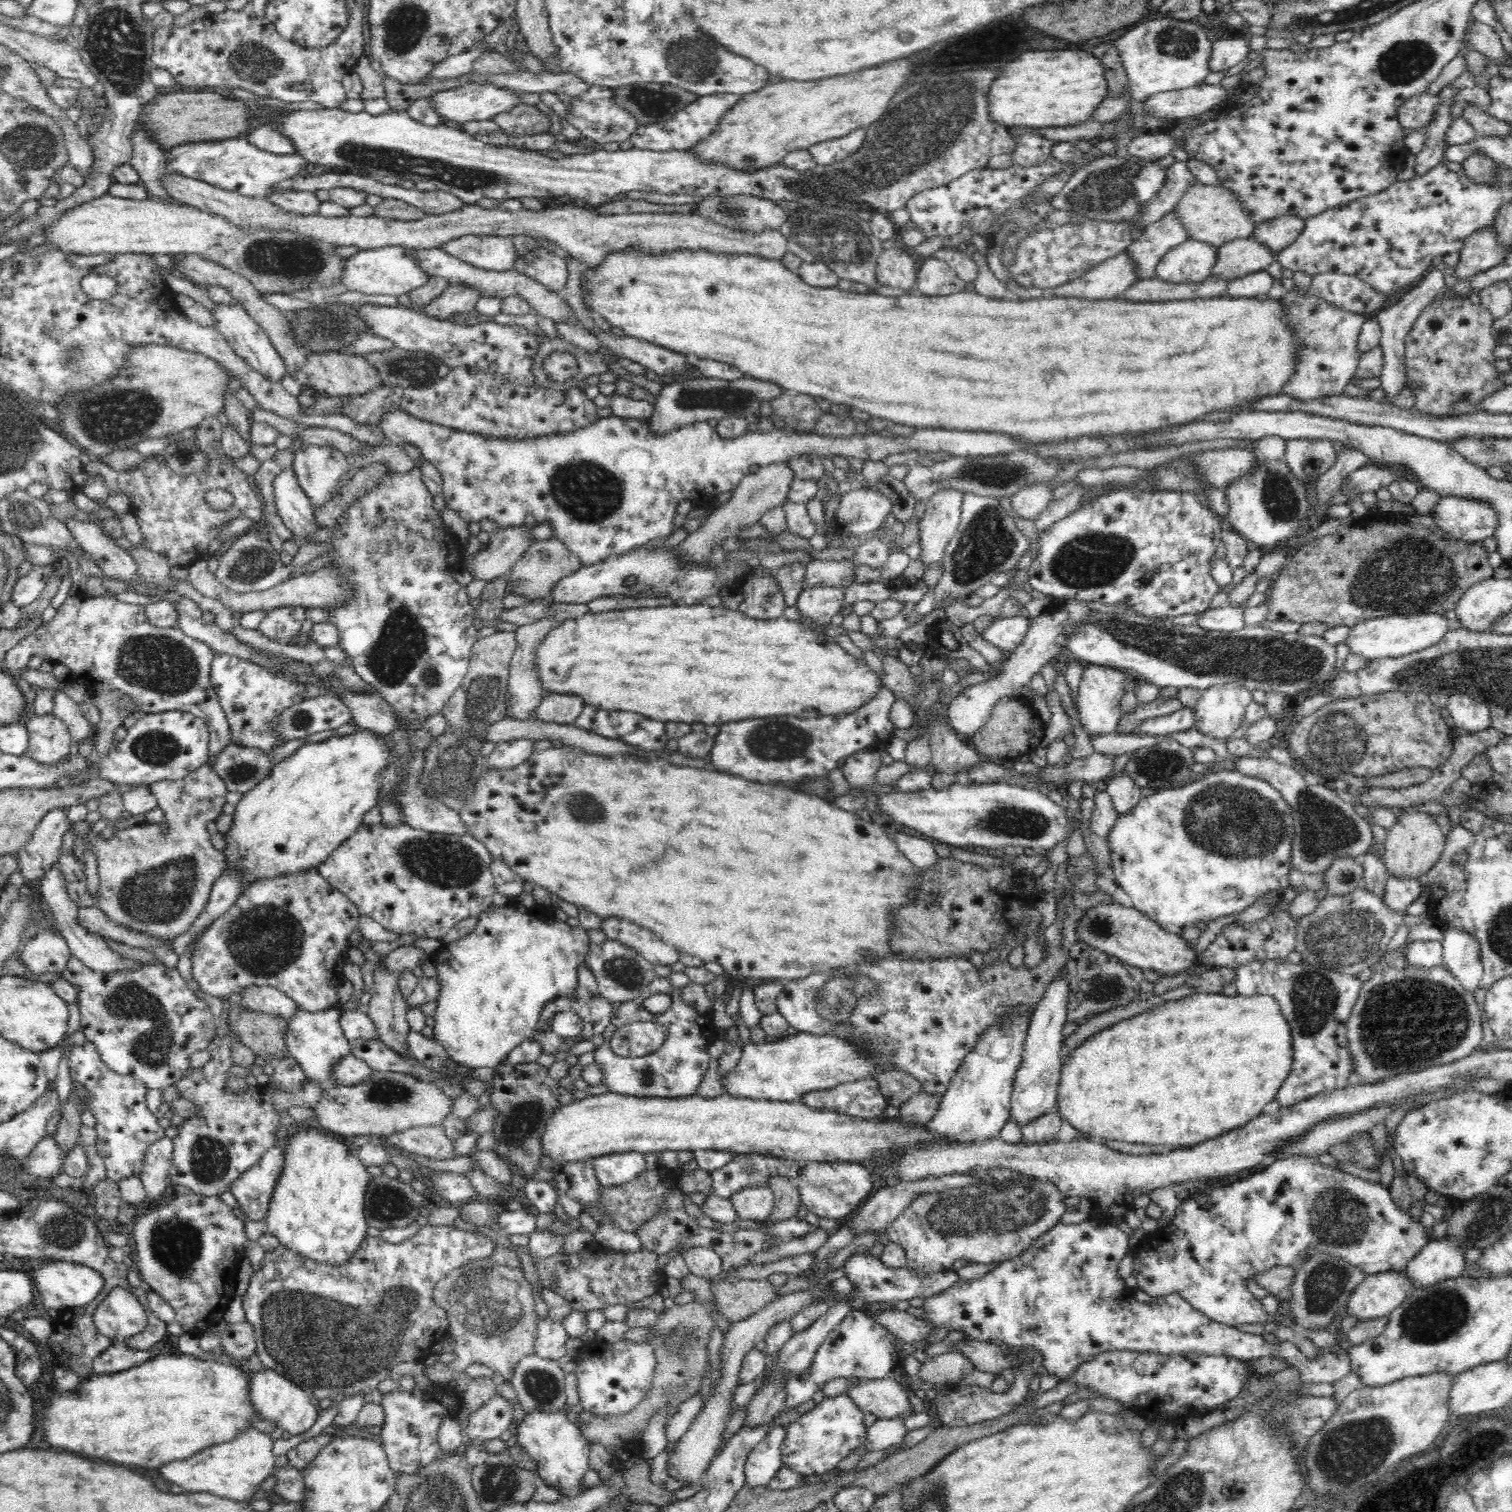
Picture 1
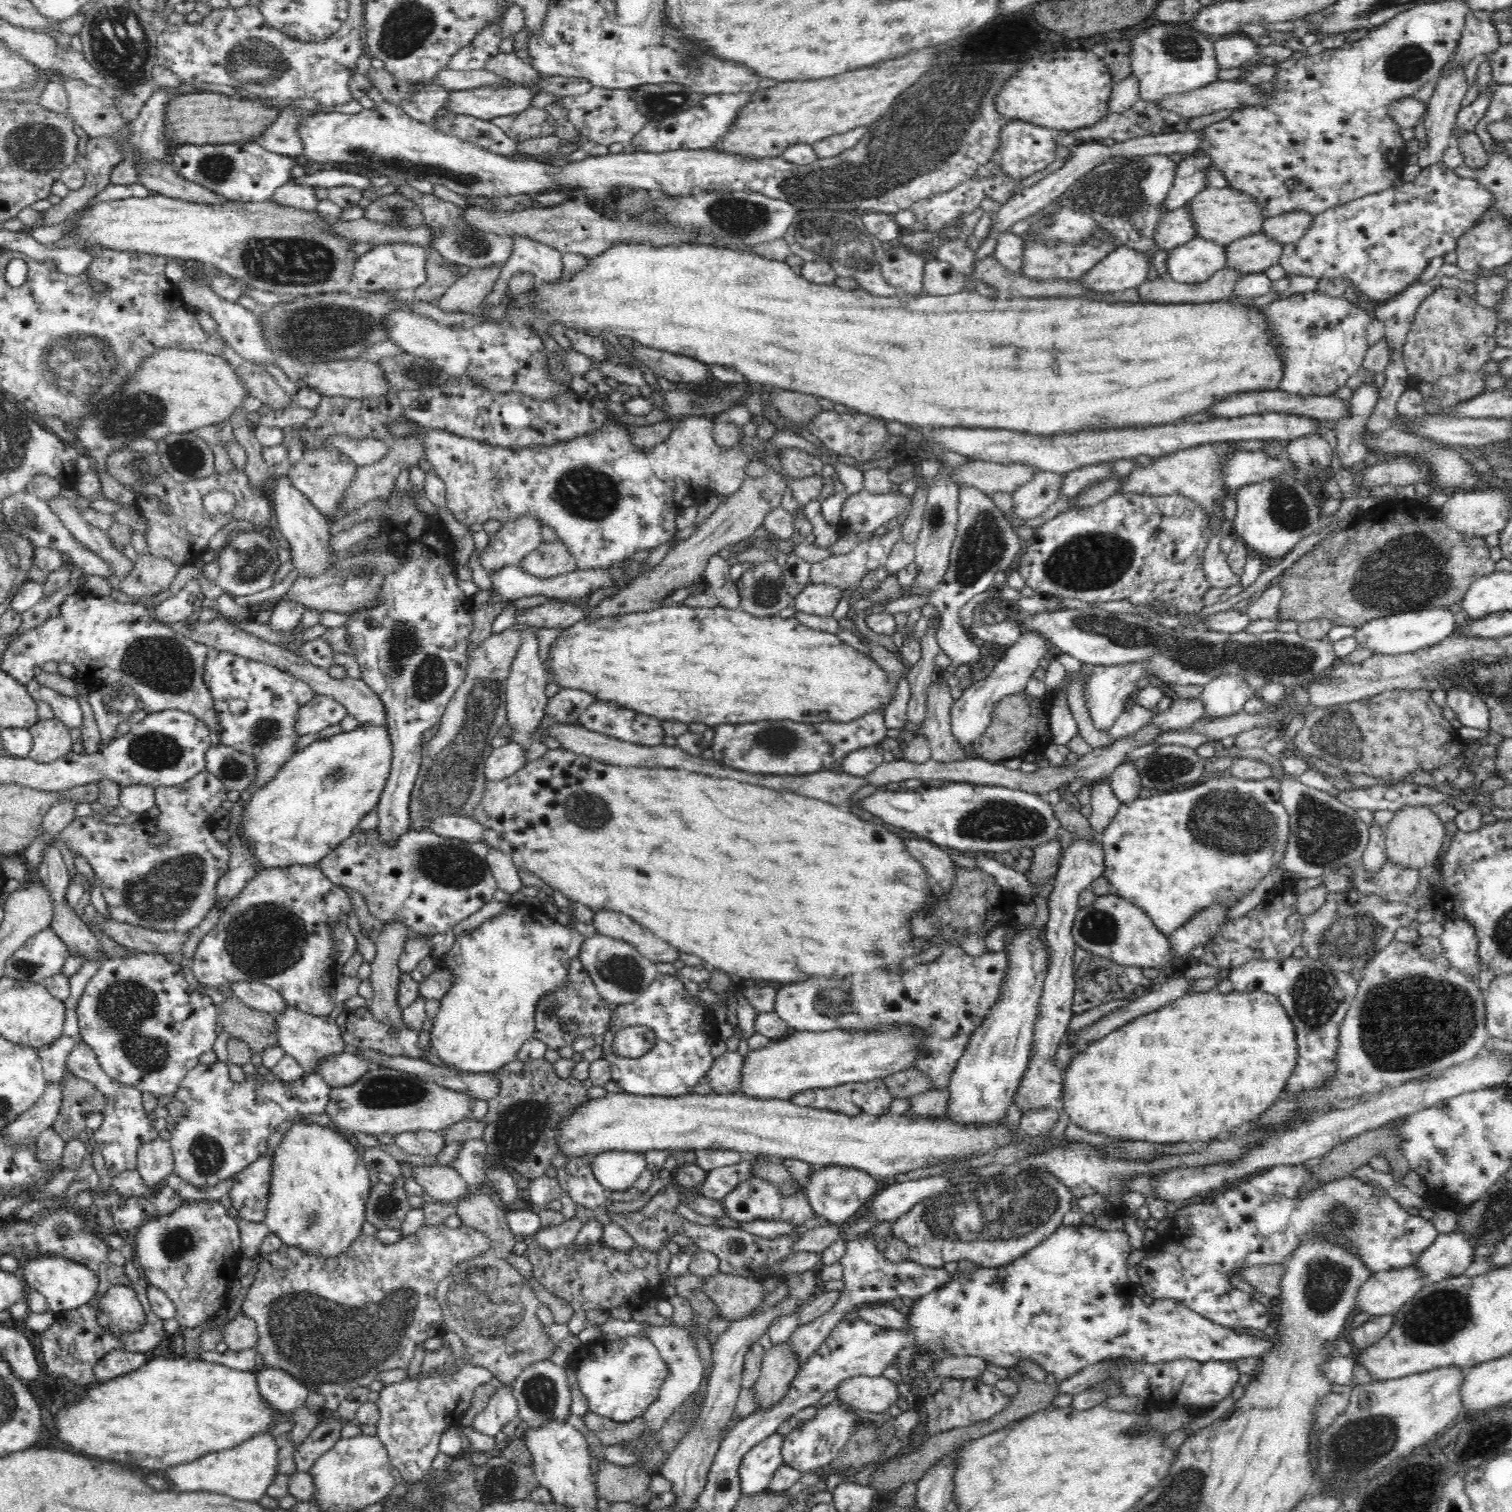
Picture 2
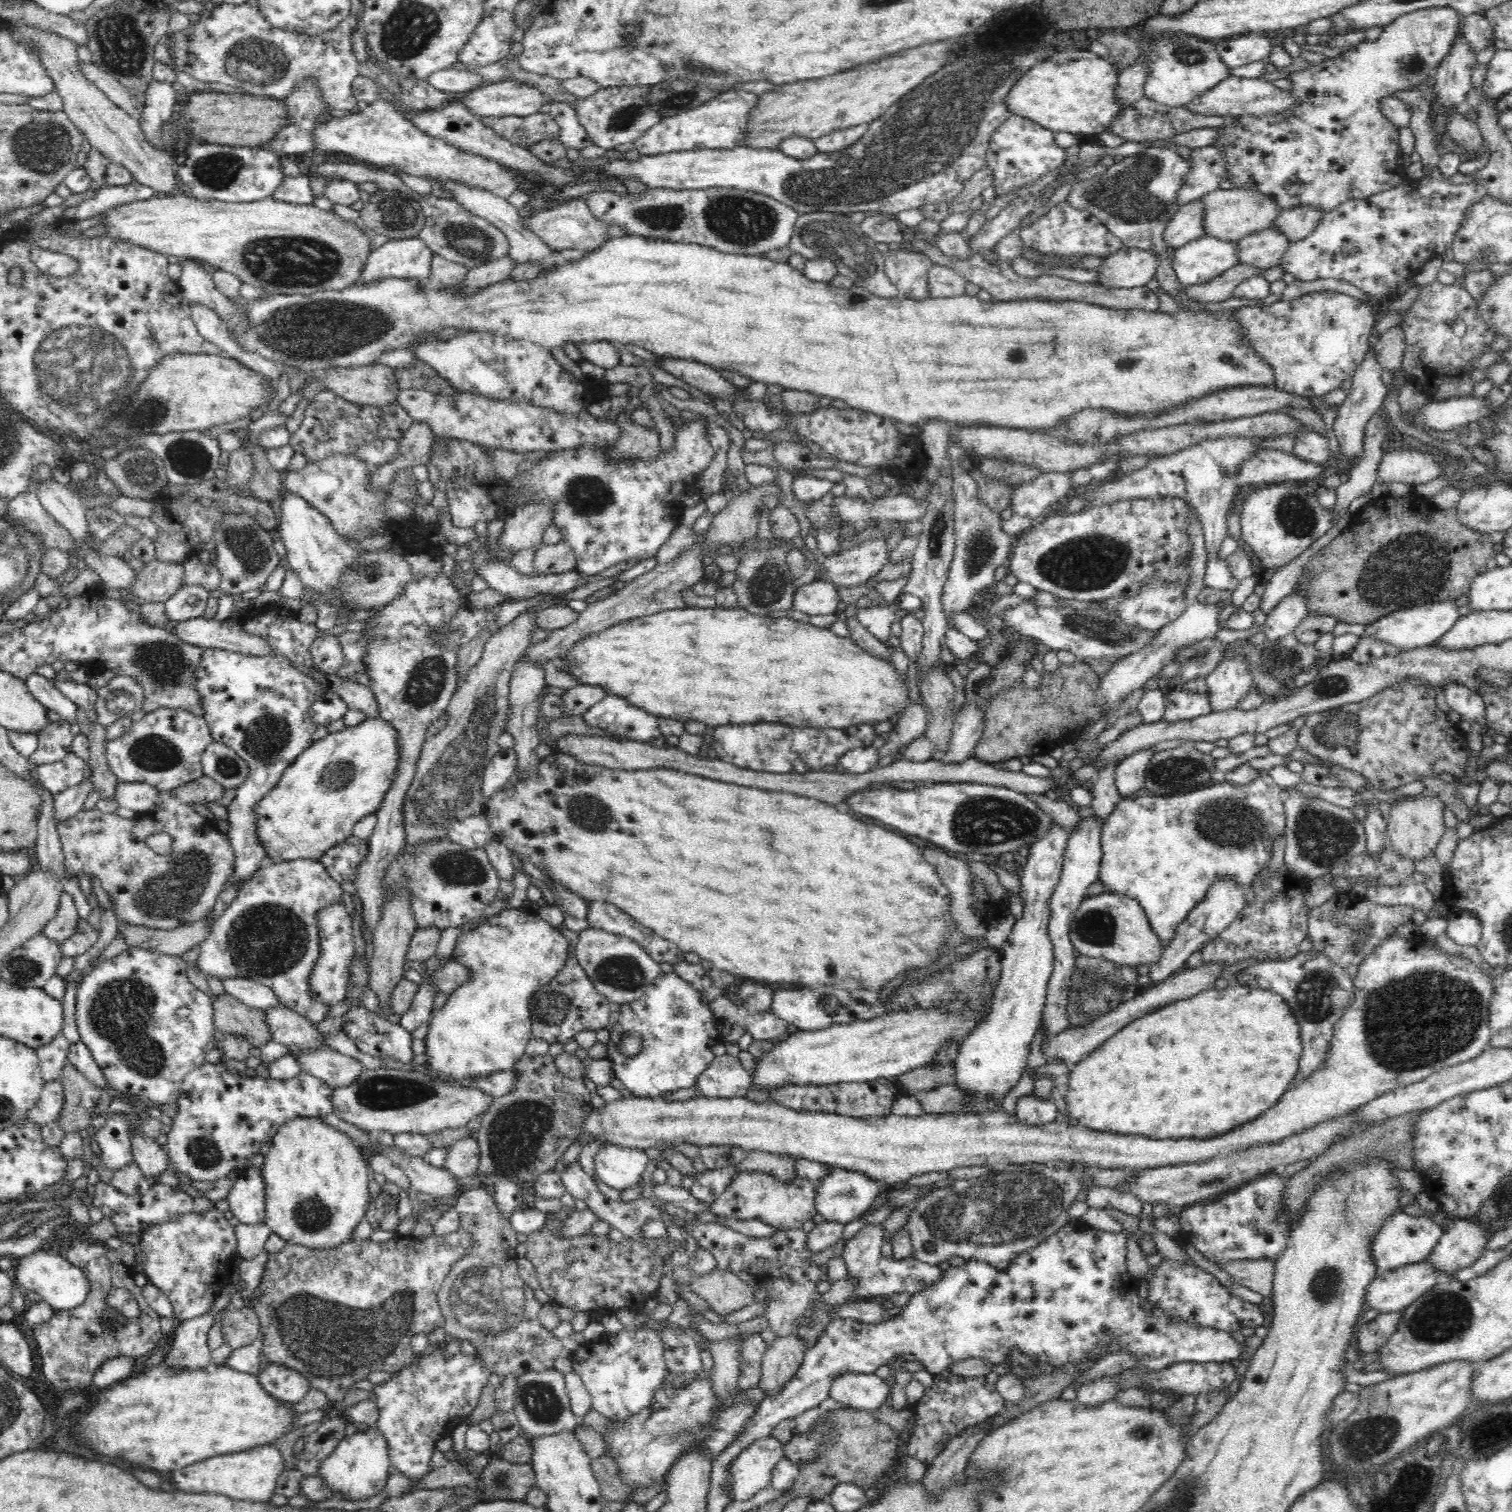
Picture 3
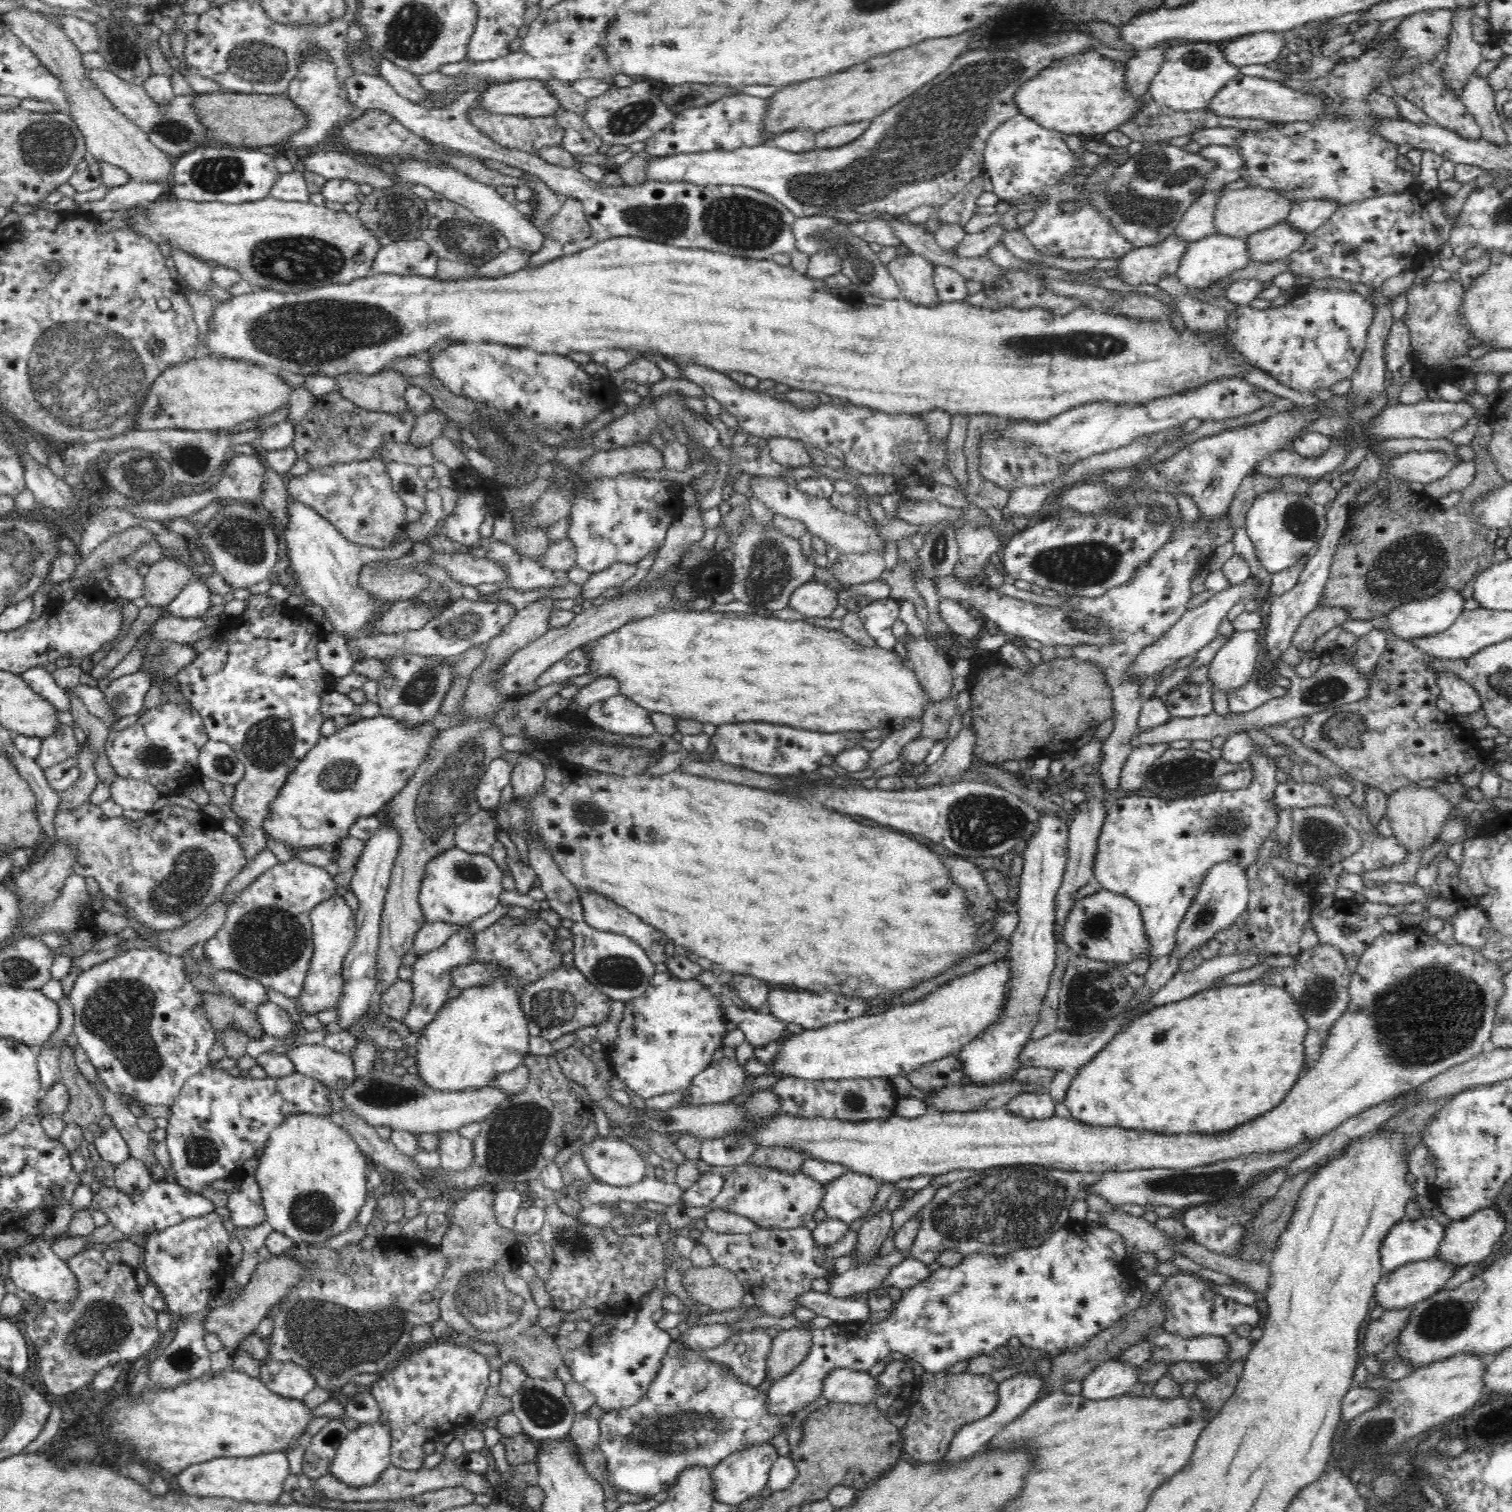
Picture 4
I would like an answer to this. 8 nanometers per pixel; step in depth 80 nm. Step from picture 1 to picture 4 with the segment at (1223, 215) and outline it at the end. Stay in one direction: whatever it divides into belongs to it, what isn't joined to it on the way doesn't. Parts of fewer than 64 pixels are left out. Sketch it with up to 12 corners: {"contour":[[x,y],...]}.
{"contour":[[1273,188],[1230,189],[1217,233],[1246,239],[1286,221],[1294,201]]}

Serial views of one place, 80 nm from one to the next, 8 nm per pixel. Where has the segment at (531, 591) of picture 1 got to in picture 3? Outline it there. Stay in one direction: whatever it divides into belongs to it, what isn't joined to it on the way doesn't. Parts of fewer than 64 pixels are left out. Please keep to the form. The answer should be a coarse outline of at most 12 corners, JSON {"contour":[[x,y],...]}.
{"contour":[[564,540],[540,545],[532,561],[540,575],[577,569]]}

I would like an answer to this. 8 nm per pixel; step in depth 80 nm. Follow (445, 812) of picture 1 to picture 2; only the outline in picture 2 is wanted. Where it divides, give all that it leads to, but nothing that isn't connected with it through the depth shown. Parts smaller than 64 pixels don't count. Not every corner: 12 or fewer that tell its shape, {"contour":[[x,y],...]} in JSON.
{"contour":[[435,816],[428,828],[462,842],[485,842],[484,827],[471,816]]}

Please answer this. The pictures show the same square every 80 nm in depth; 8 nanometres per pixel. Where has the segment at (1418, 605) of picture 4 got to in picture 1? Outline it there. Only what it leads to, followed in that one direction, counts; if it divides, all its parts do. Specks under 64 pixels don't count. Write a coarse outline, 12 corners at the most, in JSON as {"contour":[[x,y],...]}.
{"contour":[[1440,612],[1374,617],[1345,630],[1366,661],[1438,644]]}

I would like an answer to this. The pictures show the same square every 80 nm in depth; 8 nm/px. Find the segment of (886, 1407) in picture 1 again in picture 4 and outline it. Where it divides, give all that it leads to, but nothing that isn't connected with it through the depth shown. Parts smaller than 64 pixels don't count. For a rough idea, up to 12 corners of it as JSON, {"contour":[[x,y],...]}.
{"contour":[[834,1368],[821,1397],[834,1403],[872,1403],[868,1372]]}

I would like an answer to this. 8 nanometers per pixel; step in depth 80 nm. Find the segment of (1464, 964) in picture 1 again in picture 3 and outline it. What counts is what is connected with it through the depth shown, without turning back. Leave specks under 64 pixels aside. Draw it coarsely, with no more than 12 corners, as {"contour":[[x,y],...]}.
{"contour":[[1474,913],[1447,916],[1445,931],[1456,945],[1477,947],[1482,923]]}

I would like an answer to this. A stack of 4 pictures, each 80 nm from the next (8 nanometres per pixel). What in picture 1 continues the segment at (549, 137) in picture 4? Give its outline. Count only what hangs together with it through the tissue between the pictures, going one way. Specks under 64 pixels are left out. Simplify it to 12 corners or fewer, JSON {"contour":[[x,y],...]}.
{"contour":[[528,104],[491,119],[509,136],[546,134],[552,121]]}

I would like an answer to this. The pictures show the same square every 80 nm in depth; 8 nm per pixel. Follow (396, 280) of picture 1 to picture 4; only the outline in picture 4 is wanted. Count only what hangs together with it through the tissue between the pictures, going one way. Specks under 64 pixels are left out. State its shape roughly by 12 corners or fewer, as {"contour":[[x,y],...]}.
{"contour":[[424,240],[378,251],[370,274],[437,276]]}

